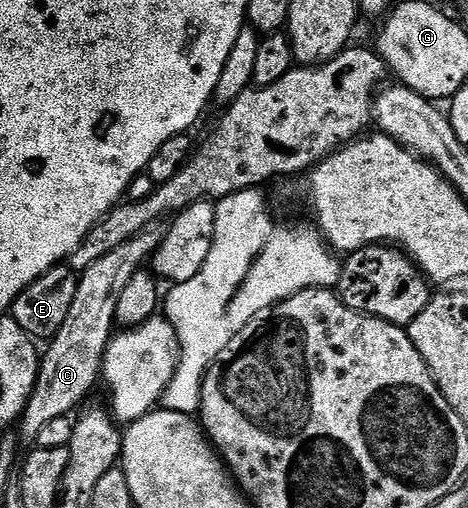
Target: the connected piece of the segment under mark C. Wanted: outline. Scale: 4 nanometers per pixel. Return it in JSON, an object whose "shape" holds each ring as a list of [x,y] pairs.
{"shape":[[[167,225],[150,226],[143,234],[118,244],[114,252],[106,252],[106,256],[94,260],[90,268],[79,271],[78,292],[74,295],[70,313],[62,328],[58,328],[56,335],[47,343],[48,351],[43,351],[32,395],[28,397],[24,415],[18,423],[18,433],[25,443],[35,444],[38,432],[42,432],[45,424],[50,424],[50,420],[55,418],[69,417],[73,413],[71,410],[75,411],[81,405],[79,402],[95,384],[97,386],[104,367],[104,352],[116,326],[122,288],[126,288],[134,272],[141,270],[146,260],[152,258],[167,232]]]}

